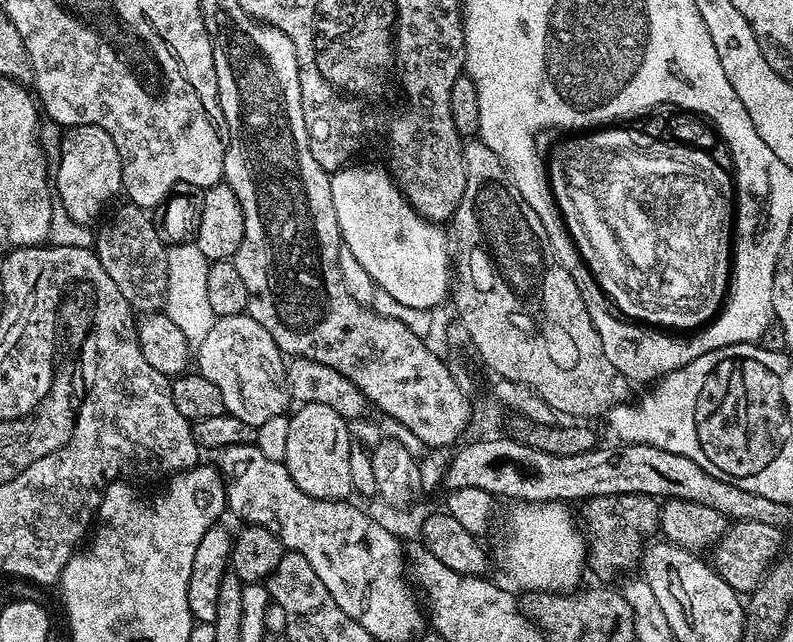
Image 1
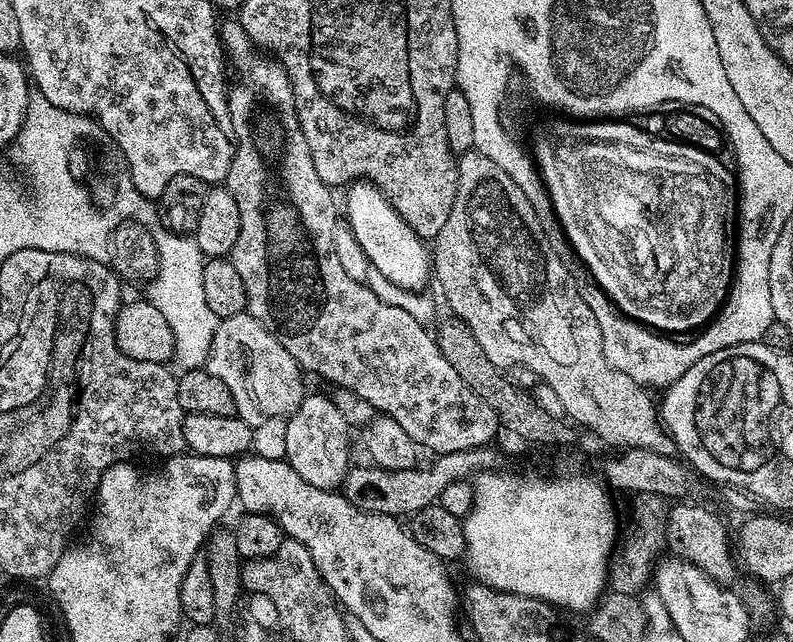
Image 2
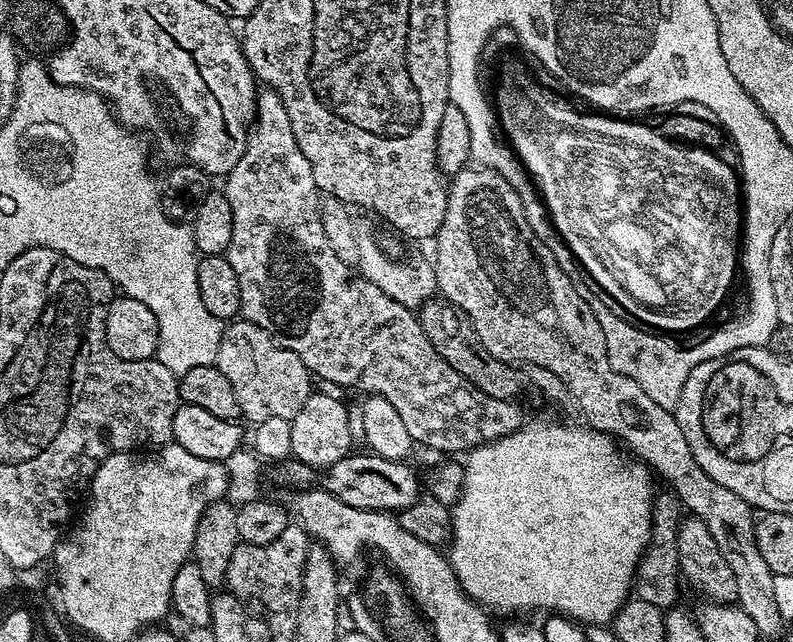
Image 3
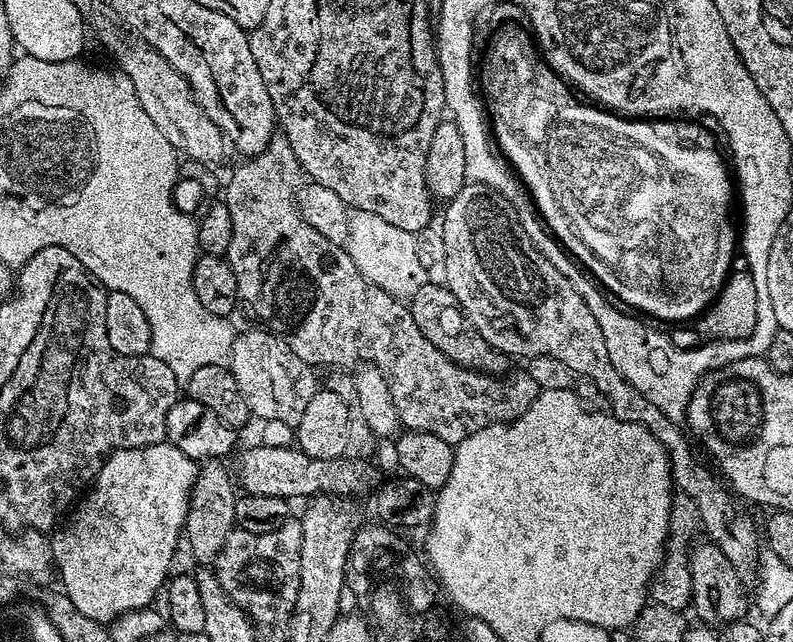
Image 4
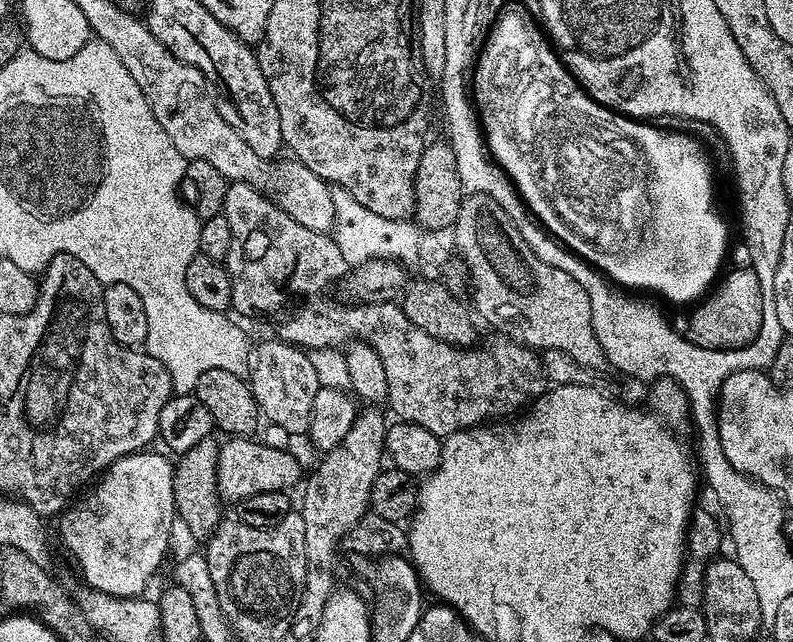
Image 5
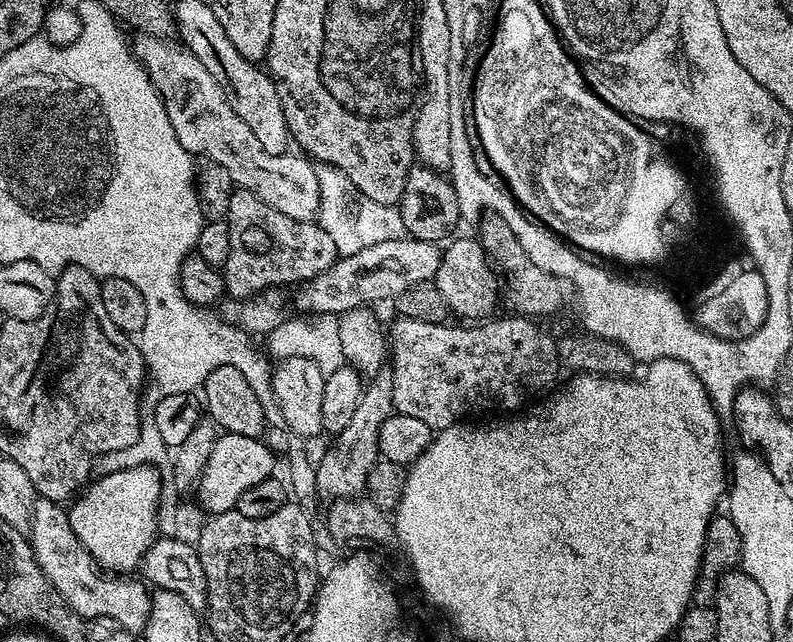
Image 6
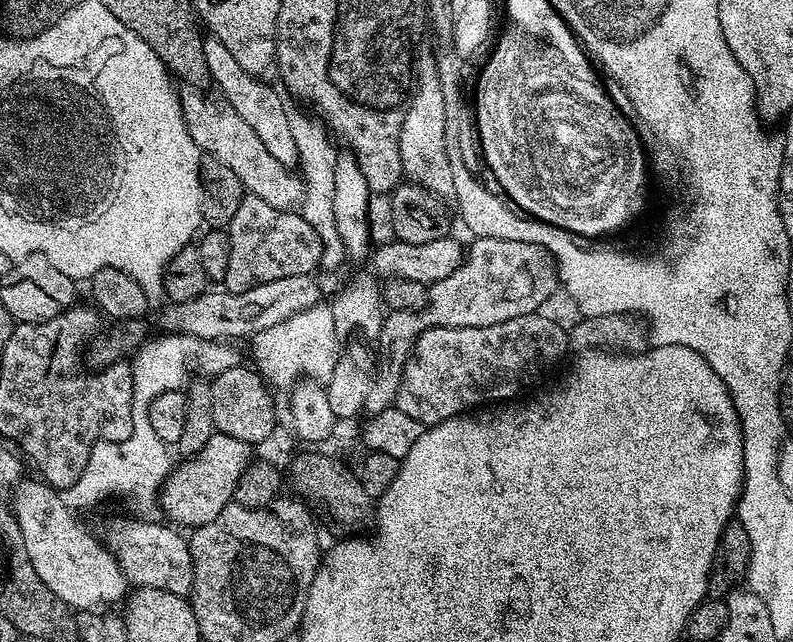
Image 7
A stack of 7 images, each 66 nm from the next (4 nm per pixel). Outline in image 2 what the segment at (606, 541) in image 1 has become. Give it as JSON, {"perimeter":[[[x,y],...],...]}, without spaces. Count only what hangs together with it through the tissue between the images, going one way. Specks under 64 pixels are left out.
{"perimeter":[[[645,492],[635,493],[631,500],[632,513],[628,516],[628,529],[625,532],[623,529],[622,539],[608,565],[607,587],[618,594],[636,596],[653,583],[657,563],[665,551],[668,542],[666,522],[670,504],[663,496]]]}

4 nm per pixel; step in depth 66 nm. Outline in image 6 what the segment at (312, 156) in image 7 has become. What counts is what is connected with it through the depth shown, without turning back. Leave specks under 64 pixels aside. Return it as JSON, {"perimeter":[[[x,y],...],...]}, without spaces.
{"perimeter":[[[317,163],[318,198],[320,199],[320,215],[318,223],[336,247],[337,257],[358,254],[358,250],[366,250],[366,246],[374,246],[378,242],[405,239],[406,233],[402,214],[396,206],[363,206],[352,208],[354,189],[352,183],[340,170],[329,164]]]}

